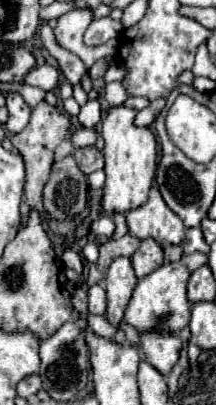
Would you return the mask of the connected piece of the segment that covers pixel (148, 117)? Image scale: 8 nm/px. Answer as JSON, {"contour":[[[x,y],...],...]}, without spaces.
{"contour":[[[164,98],[150,102],[150,106],[146,106],[144,110],[140,110],[140,112],[136,114],[134,124],[136,124],[136,126],[150,126],[150,124],[156,120],[156,114],[164,108],[164,104],[166,104]]]}

